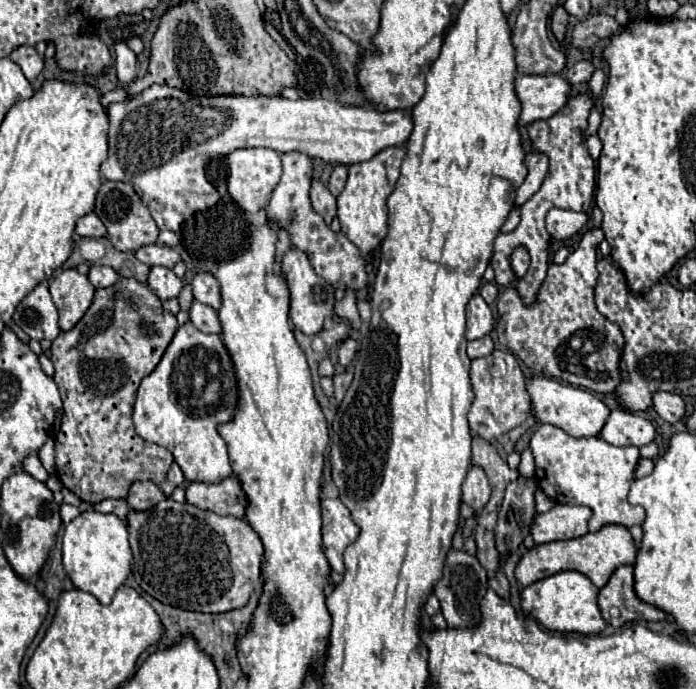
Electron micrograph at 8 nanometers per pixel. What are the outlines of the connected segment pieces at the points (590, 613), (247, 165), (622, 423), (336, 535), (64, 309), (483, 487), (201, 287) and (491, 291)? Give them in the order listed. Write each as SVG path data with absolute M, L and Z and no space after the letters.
M564 570L522 588L522 610L552 632L598 634L606 622L598 608L598 588L580 572Z
M242 148L234 150L228 156L228 192L234 202L245 211L247 220L254 225L264 224L266 221L266 204L268 198L278 184L282 174L280 156L268 148Z
M612 410L600 438L612 446L644 446L654 440L654 426L638 414L626 410Z
M340 498L322 500L322 548L334 572L344 572L342 552L356 540L356 524Z
M76 268L62 270L50 282L50 294L60 314L60 328L72 330L76 322L86 314L94 298L94 286L88 276L80 274Z
M472 466L468 470L468 476L466 476L464 484L462 484L462 502L472 506L476 516L478 516L480 510L484 510L484 506L488 504L488 498L490 498L488 480L486 480L486 476L480 468Z
M206 270L196 272L192 278L192 292L198 302L208 304L216 310L220 308L220 286L218 286L218 280L214 278L214 274L210 274Z
M486 282L486 284L480 288L480 296L482 296L490 306L494 306L496 296L498 296L498 288L496 288L496 284L494 284L494 282Z

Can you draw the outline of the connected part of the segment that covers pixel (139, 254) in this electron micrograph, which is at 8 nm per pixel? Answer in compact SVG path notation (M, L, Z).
M150 244L150 246L142 246L140 250L136 250L136 258L148 266L164 266L164 268L174 268L182 258L174 248L168 246L158 246L158 244Z

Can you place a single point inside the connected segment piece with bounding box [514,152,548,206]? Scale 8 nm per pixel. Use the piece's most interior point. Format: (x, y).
(536, 164)

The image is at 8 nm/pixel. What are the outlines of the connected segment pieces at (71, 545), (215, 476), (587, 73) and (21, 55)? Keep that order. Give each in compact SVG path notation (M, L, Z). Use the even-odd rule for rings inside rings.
M96 510L82 512L70 524L66 524L62 556L64 570L72 584L78 590L96 596L102 604L108 604L130 574L132 550L128 544L128 528L116 514L100 514Z
M186 322L178 326L174 340L166 348L154 372L142 380L136 394L136 404L134 404L134 426L144 440L164 446L174 454L174 460L182 468L184 478L188 482L220 482L232 476L232 468L228 462L226 442L220 438L216 428L234 418L236 402L238 402L236 378L234 378L230 356L222 346L220 336L204 334L196 326L192 326L192 322Z
M580 60L578 64L566 68L562 72L562 76L564 76L564 80L568 84L580 84L580 82L588 82L590 76L592 76L592 72L594 72L594 66L590 62L586 62L586 60Z
M20 46L20 48L16 48L10 54L10 58L22 68L22 72L24 72L24 76L28 80L34 80L42 72L42 56L32 46Z

